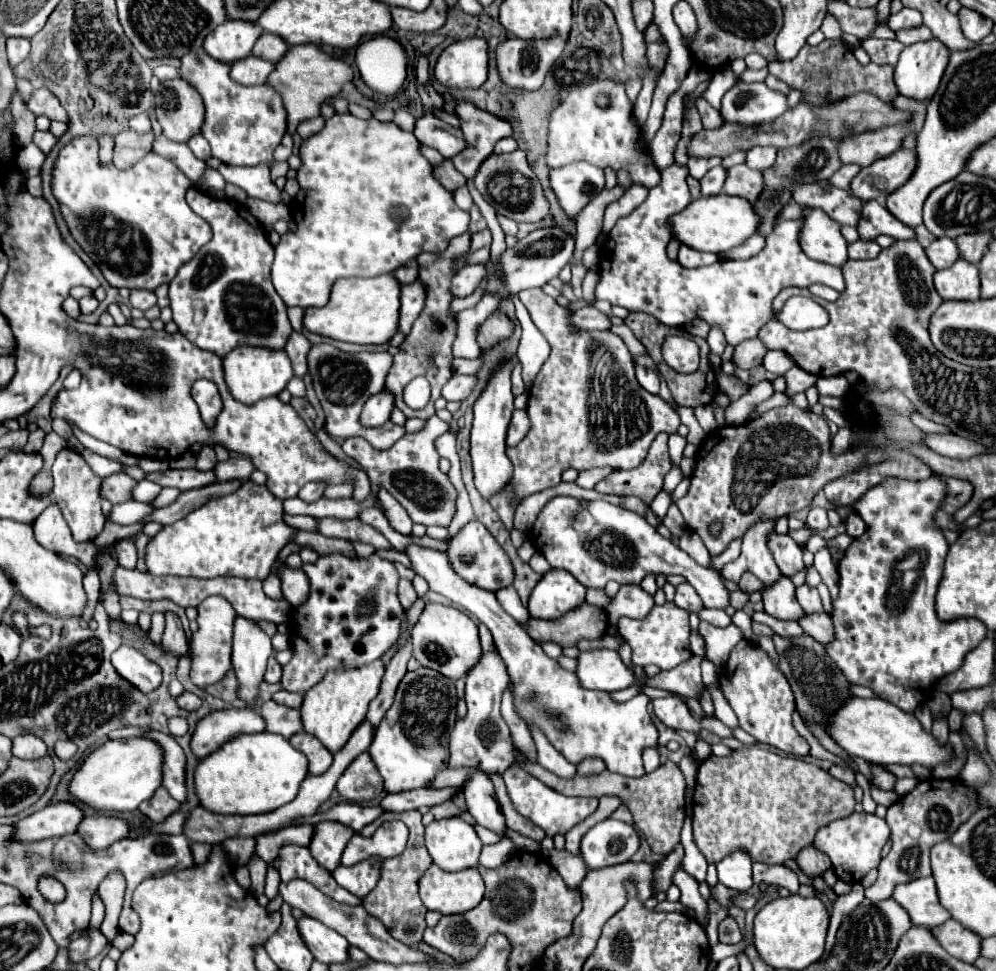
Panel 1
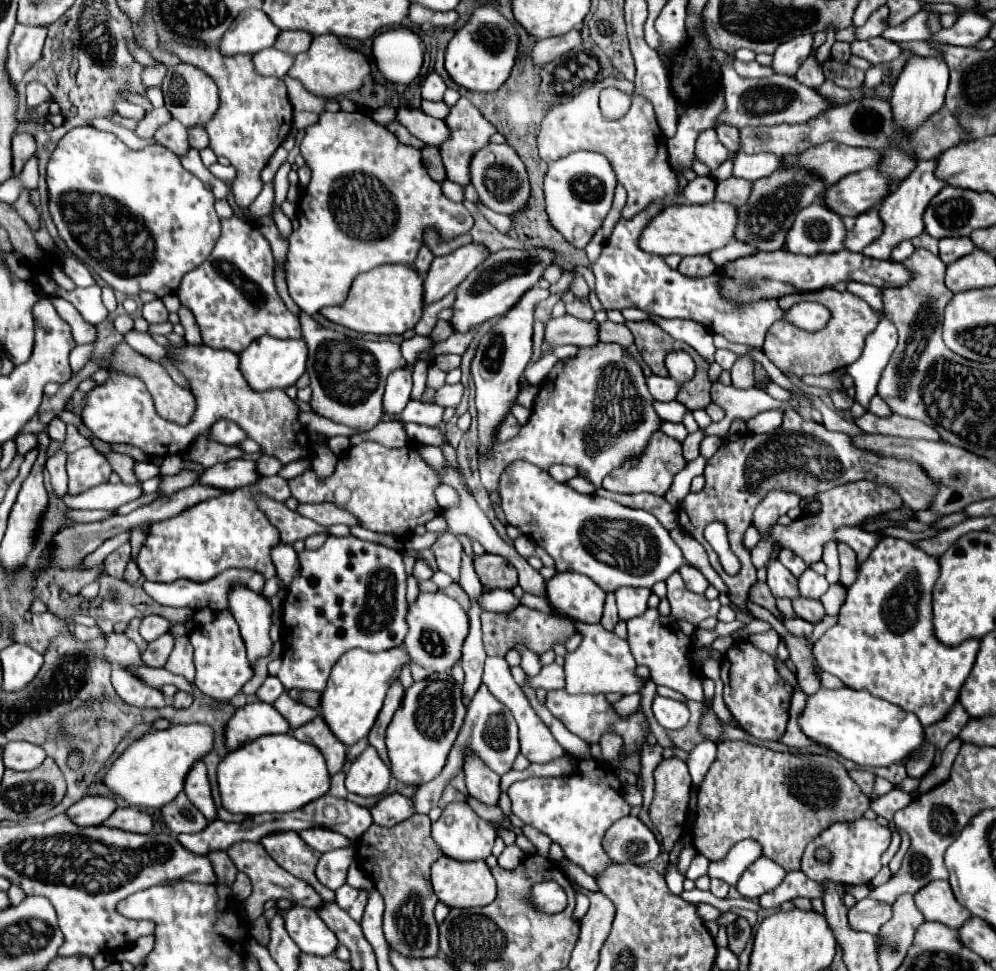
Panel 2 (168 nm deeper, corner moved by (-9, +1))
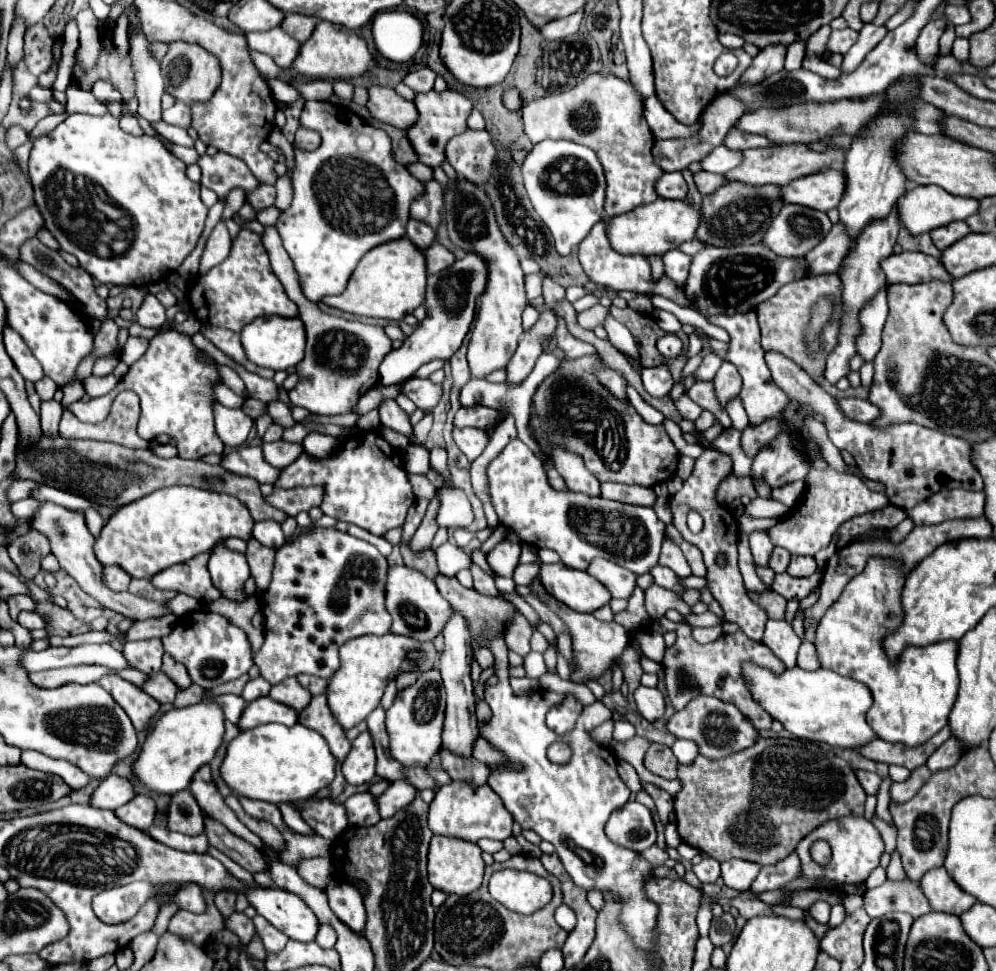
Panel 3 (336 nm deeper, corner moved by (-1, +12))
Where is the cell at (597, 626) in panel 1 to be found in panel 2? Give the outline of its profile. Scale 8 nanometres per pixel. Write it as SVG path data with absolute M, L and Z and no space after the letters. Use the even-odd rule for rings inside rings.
M519 605L515 611L511 611L511 617L503 617L503 613L481 613L481 625L483 625L483 645L487 655L505 655L513 645L515 645L515 637L519 635L519 641L527 641L529 649L535 649L535 653L545 653L549 651L555 643L565 643L571 635L577 633L575 625L567 619L563 619L561 615L553 615L553 613L541 613L537 609Z

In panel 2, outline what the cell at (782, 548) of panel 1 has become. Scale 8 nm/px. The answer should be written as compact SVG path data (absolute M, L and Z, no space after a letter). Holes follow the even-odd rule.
M781 549L779 561L781 561L795 577L801 577L801 573L807 569L807 565L803 563L803 559L801 559L797 553L793 553L791 549Z

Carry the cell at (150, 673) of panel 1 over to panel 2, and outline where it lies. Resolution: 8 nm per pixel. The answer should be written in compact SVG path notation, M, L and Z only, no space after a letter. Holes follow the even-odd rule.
M113 665L113 673L111 673L111 681L115 691L129 703L135 707L163 707L165 705L165 695L155 689L145 685L139 677L135 677L135 673L127 667L119 667Z

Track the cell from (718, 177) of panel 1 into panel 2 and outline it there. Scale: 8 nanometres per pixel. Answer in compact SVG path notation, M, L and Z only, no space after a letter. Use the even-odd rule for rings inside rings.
M697 177L695 181L691 181L687 185L687 189L683 191L683 197L687 203L691 205L703 205L703 203L711 203L715 199L715 187L717 181L713 177Z

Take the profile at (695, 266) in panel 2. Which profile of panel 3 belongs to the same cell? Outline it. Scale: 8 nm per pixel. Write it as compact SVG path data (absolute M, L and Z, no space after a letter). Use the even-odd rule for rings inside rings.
M669 250L663 256L663 266L665 266L665 276L675 282L675 286L683 286L687 280L687 270L691 264L691 256L683 254L681 250Z

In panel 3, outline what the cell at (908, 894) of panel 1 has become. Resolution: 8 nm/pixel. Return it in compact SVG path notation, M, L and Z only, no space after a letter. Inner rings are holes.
M945 868L929 870L921 878L921 888L927 900L931 902L931 908L937 912L949 912L949 914L963 914L967 912L977 900L963 892L955 880L947 874Z

